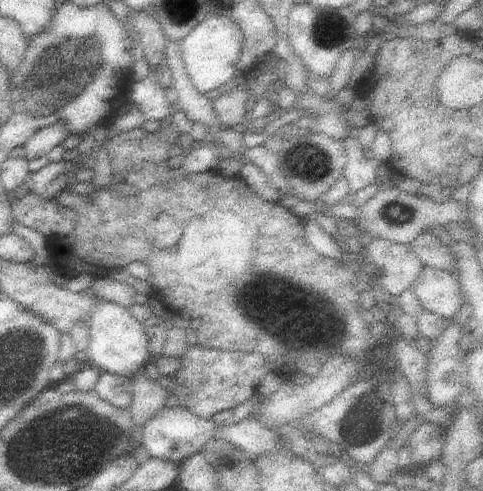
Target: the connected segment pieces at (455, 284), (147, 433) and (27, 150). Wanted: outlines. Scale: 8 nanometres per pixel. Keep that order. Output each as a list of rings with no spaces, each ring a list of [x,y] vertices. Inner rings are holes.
[[[423,266],[410,287],[423,311],[439,314],[443,318],[453,318],[464,304],[457,275],[449,270]]]
[[[163,406],[159,414],[155,414],[145,426],[137,430],[139,445],[144,448],[147,457],[159,458],[181,464],[192,454],[200,452],[202,446],[211,438],[221,438],[221,428],[217,428],[211,419],[199,418],[188,408],[182,406]]]
[[[63,120],[55,122],[51,126],[40,128],[25,144],[23,144],[23,160],[29,162],[36,158],[49,154],[54,146],[61,145],[62,140],[69,134]]]

